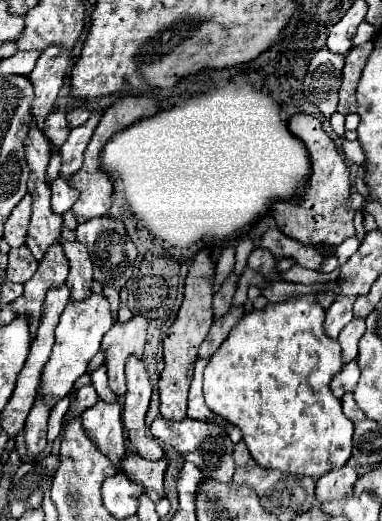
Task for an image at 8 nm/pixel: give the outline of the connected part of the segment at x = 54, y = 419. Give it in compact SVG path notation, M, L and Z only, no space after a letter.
M69 397L61 399L53 409L51 409L51 415L49 415L49 433L47 433L47 439L49 441L55 441L55 437L59 435L61 431L61 423L63 423L63 417L69 409Z

